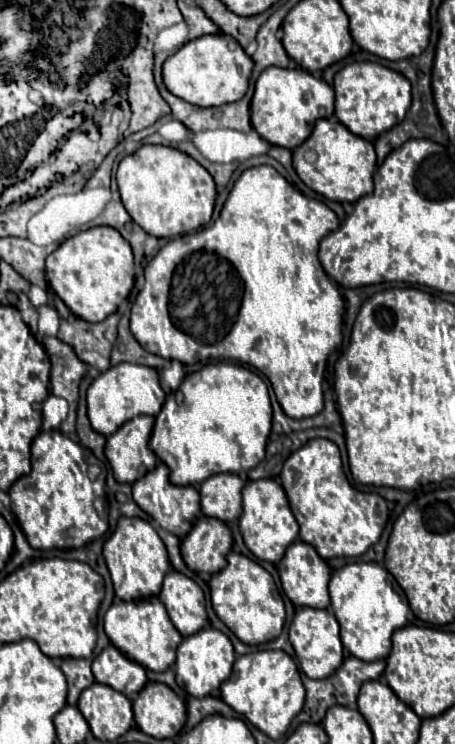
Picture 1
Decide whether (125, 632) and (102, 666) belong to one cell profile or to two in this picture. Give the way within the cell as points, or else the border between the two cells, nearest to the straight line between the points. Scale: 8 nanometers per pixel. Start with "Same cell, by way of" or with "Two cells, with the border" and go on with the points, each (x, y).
Two cells, with the border (111, 643), (116, 648), (122, 650), (130, 660), (138, 662), (140, 666), (147, 670)

